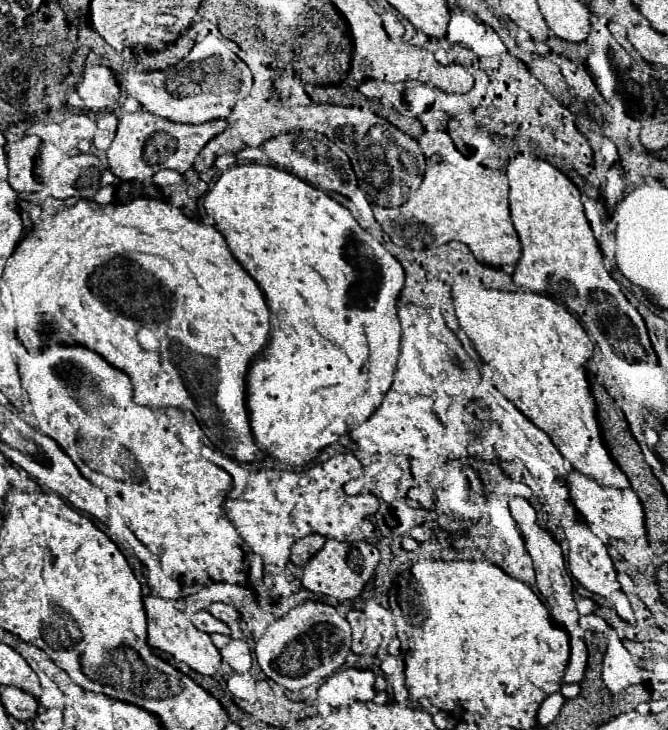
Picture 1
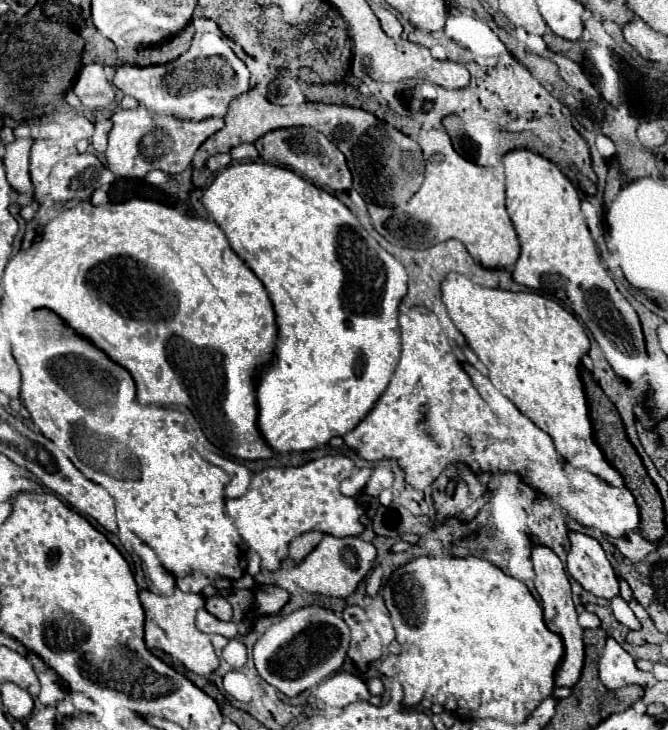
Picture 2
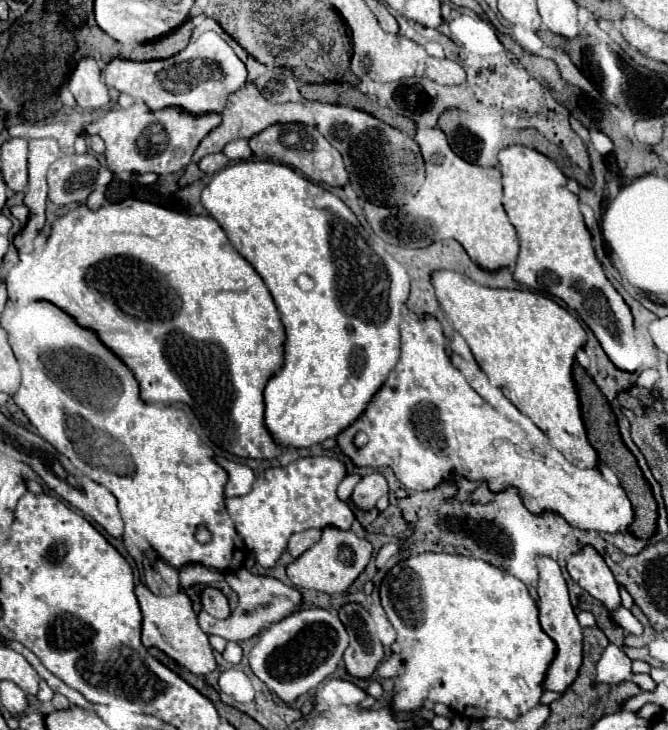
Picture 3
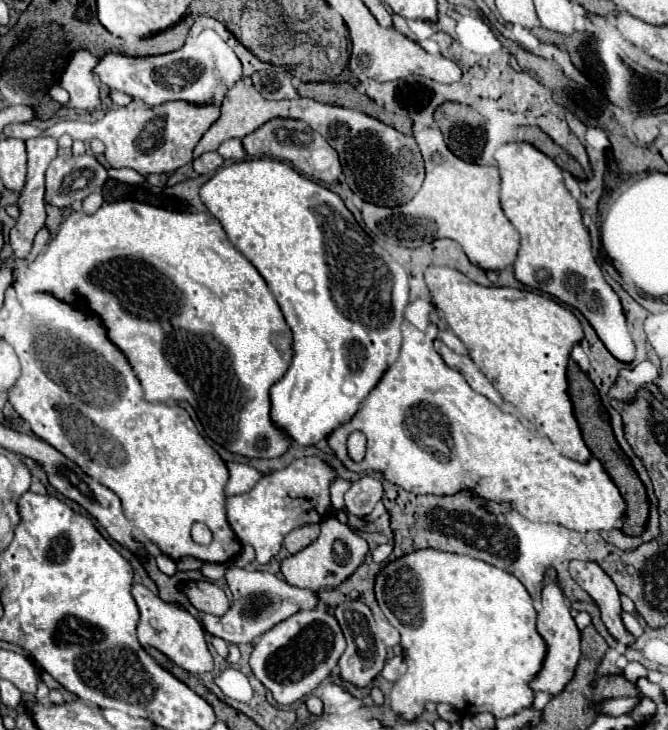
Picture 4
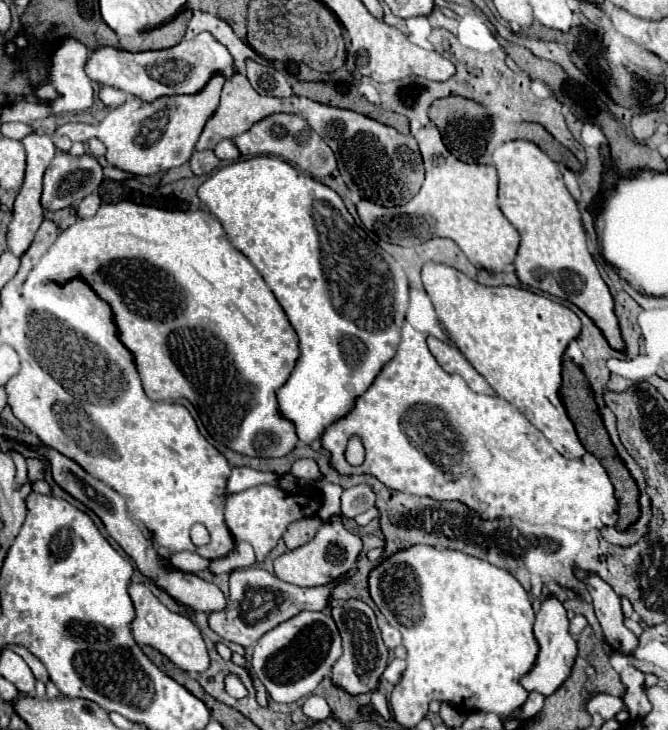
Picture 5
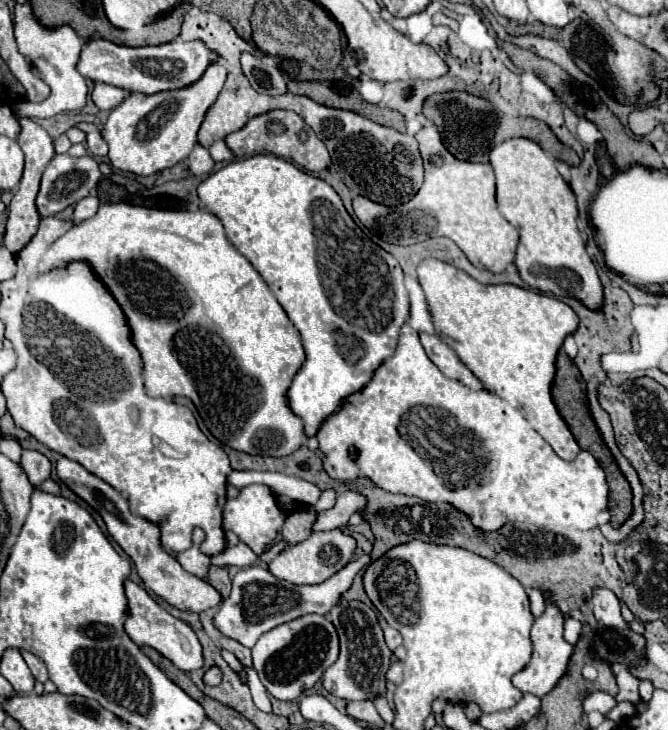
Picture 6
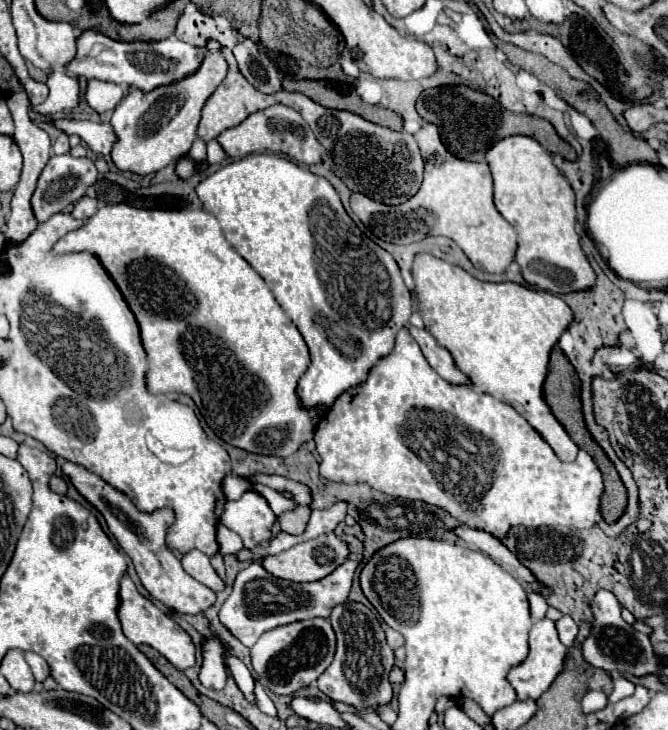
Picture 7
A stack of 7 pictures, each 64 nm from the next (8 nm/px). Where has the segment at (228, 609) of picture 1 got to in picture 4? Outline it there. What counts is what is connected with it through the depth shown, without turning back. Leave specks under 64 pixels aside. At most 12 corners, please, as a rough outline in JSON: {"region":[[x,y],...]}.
{"region":[[206,580],[182,586],[200,612],[224,616],[224,590]]}

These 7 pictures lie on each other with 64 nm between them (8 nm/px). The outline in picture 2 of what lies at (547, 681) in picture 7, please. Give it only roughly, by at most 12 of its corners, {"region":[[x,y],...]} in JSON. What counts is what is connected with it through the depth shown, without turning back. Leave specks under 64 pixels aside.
{"region":[[538,546],[532,562],[544,622],[562,638],[556,686],[584,666],[583,629],[560,558]]}

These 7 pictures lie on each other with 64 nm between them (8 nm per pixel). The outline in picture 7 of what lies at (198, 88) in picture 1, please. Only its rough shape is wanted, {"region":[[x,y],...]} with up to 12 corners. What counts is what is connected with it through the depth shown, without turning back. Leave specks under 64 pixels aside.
{"region":[[82,32],[68,70],[152,92],[194,74],[198,46],[176,36],[116,42]]}

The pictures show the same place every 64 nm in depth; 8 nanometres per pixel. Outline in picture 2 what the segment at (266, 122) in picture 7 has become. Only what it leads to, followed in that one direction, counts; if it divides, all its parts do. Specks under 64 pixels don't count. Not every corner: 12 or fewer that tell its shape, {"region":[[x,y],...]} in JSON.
{"region":[[308,126],[254,142],[316,186],[350,190],[344,154]]}

